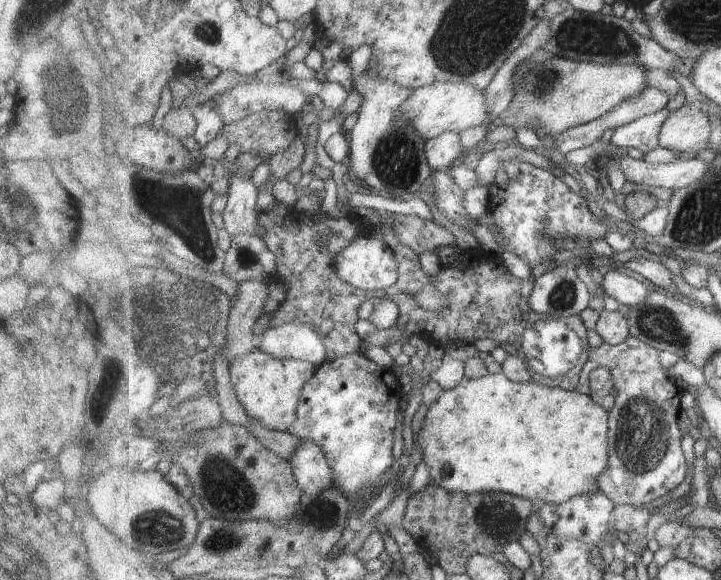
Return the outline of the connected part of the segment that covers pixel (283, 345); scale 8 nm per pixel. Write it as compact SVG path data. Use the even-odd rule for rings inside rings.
M302 322L271 327L257 345L276 358L298 359L316 367L327 362L326 340Z

